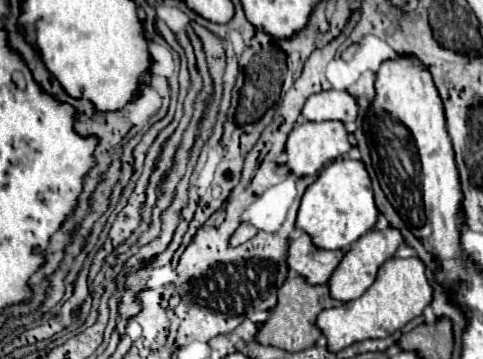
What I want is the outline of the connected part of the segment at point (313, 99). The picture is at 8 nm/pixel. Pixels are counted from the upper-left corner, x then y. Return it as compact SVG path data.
M327 90L309 96L309 100L303 106L301 116L305 120L341 120L345 124L351 124L357 120L359 104L357 98L353 98L345 90Z

